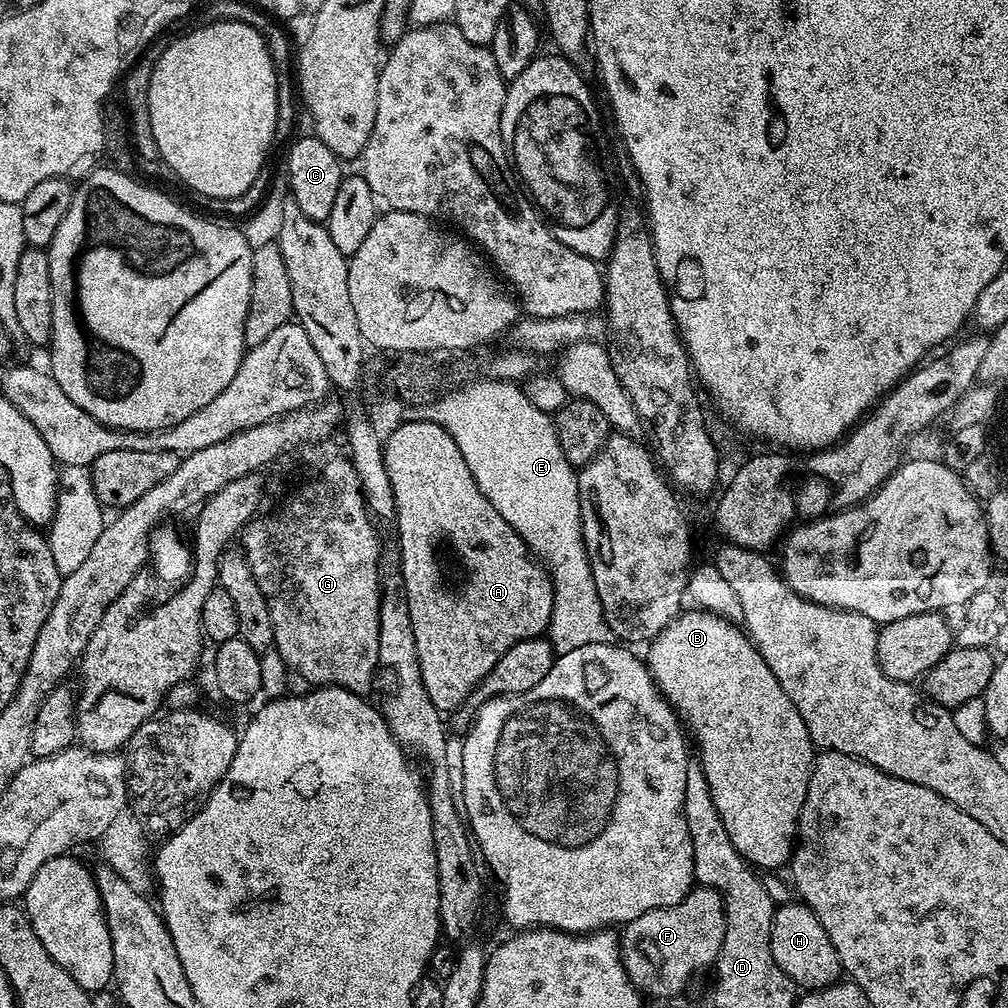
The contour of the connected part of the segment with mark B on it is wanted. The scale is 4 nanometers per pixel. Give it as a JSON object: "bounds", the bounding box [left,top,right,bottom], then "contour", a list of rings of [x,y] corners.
{"bounds":[646,611,814,870],"contour":[[[681,611],[680,615],[675,616],[647,645],[648,656],[646,655],[646,663],[648,673],[652,675],[652,681],[656,683],[656,689],[663,694],[668,705],[672,707],[673,712],[682,721],[683,727],[691,735],[692,732],[696,735],[694,748],[695,751],[696,748],[700,751],[698,763],[706,774],[706,786],[710,786],[710,798],[714,798],[714,806],[718,806],[718,814],[726,826],[726,834],[730,834],[730,842],[734,842],[738,854],[757,869],[780,870],[776,868],[782,867],[783,864],[785,867],[791,861],[792,849],[796,842],[796,823],[800,820],[802,802],[806,798],[806,790],[810,782],[810,774],[812,773],[812,762],[814,759],[812,739],[806,730],[806,722],[802,722],[802,714],[798,714],[798,706],[794,706],[794,702],[790,702],[790,694],[786,694],[786,690],[780,685],[778,678],[774,678],[770,666],[766,666],[762,654],[756,649],[747,631],[739,623],[725,620],[723,616],[715,611],[691,611]]]}

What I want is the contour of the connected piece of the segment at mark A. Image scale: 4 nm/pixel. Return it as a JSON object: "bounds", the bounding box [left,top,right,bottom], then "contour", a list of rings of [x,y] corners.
{"bounds":[383,420,554,714],"contour":[[[433,420],[404,421],[385,442],[383,459],[396,503],[394,532],[400,535],[400,572],[405,580],[422,686],[440,713],[452,714],[479,689],[502,654],[518,642],[547,633],[554,606],[552,579],[530,555],[514,526],[478,490],[462,450],[442,426]]]}

